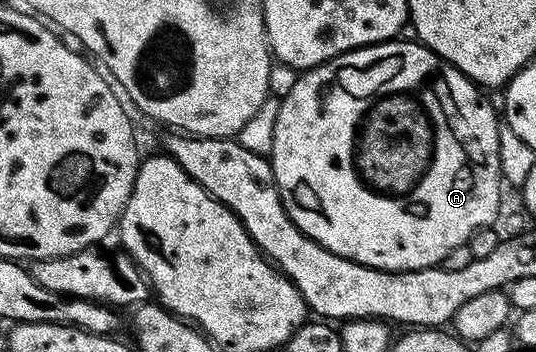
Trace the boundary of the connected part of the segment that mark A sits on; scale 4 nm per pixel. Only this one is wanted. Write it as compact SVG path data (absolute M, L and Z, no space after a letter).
M392 40L392 41L389 41L389 42L377 42L377 43L375 43L375 45L373 45L373 46L360 46L360 47L359 47L359 49L357 49L357 50L350 50L350 51L349 51L349 52L345 52L345 53L344 53L344 54L338 54L338 55L337 55L337 57L335 57L335 58L332 58L332 59L331 59L331 61L330 61L330 62L322 62L322 63L321 63L321 65L320 65L320 66L313 66L313 67L311 67L311 69L310 69L310 70L304 70L304 71L302 71L302 73L300 73L300 74L299 74L299 75L298 75L298 77L296 77L296 78L295 78L295 83L294 83L294 84L293 84L293 88L289 88L289 92L288 92L288 93L287 93L287 95L286 95L286 96L285 96L285 97L284 97L284 98L283 98L283 99L281 99L281 104L280 104L280 111L279 111L279 112L277 112L277 120L276 120L276 126L275 126L275 128L274 128L274 130L273 130L273 140L272 140L272 148L271 148L271 151L270 151L270 153L269 153L269 161L270 161L270 164L271 164L271 167L272 167L272 168L273 168L273 172L274 172L274 173L275 173L275 182L276 182L276 184L278 184L278 185L279 185L279 195L280 195L280 196L281 196L281 197L283 197L283 206L284 206L284 208L285 208L285 209L286 209L286 210L287 210L287 214L288 214L288 216L289 216L289 217L291 217L291 218L292 218L292 220L293 220L293 221L294 221L294 222L295 222L295 223L296 223L296 224L297 224L297 228L298 228L298 229L299 229L299 230L300 230L300 231L301 231L301 233L302 233L302 234L306 234L306 235L307 235L307 237L308 237L308 238L311 238L311 239L312 239L312 240L313 240L313 241L314 241L314 242L316 242L316 243L317 243L317 244L321 244L321 245L322 245L322 246L324 246L324 247L325 247L325 249L327 249L327 250L328 250L328 251L329 251L329 252L333 252L333 253L334 253L334 254L336 254L336 255L337 255L337 256L341 256L341 257L342 257L342 258L348 258L348 259L349 259L349 260L353 260L353 261L354 261L354 262L356 262L356 263L357 263L357 264L361 264L361 265L362 265L362 266L372 266L372 268L374 268L374 270L393 270L393 271L397 271L397 270L430 270L430 269L431 269L431 267L432 267L432 266L438 266L438 265L440 265L440 264L442 264L442 262L443 262L443 261L444 261L444 260L445 260L445 256L449 256L449 252L453 252L453 248L457 248L457 247L458 247L458 246L465 246L465 245L468 245L468 243L470 243L470 241L471 241L471 238L472 238L472 237L473 237L473 236L474 236L474 234L476 234L476 232L478 232L478 231L479 231L479 230L481 230L481 229L484 229L484 228L487 228L487 227L490 227L490 226L491 226L491 225L492 225L492 223L494 223L494 222L491 222L491 221L493 221L493 220L494 220L494 218L495 218L495 217L497 217L497 216L498 216L498 214L499 214L499 186L500 186L500 187L501 187L501 175L500 175L500 173L499 173L499 127L500 127L500 125L501 125L501 118L500 118L500 115L499 115L499 114L498 114L498 113L497 113L497 110L496 110L496 114L497 114L497 115L495 115L495 110L494 110L494 108L493 108L493 107L491 107L491 102L490 102L490 100L489 100L489 99L487 99L487 98L486 98L486 96L485 96L485 95L483 95L483 94L486 94L486 93L484 93L484 91L483 91L483 90L482 90L482 89L480 89L480 87L478 87L478 86L476 86L476 85L475 85L475 83L474 83L474 82L472 82L472 81L471 81L471 79L469 79L469 78L466 78L466 76L465 76L465 75L464 75L464 74L462 74L462 73L461 73L461 71L460 71L460 70L459 70L459 69L458 69L458 68L456 68L456 66L451 66L451 65L450 65L450 64L449 64L449 63L447 63L447 62L446 62L446 60L444 60L444 58L439 58L439 57L437 57L437 55L436 55L436 54L435 54L435 53L434 53L434 52L432 52L432 51L431 51L431 49L429 49L429 47L427 47L427 46L425 46L425 45L423 45L423 43L422 43L422 42L420 42L420 41L418 41L418 40L410 40L410 41L411 41L411 42L399 42L399 41L400 41L400 40Z

